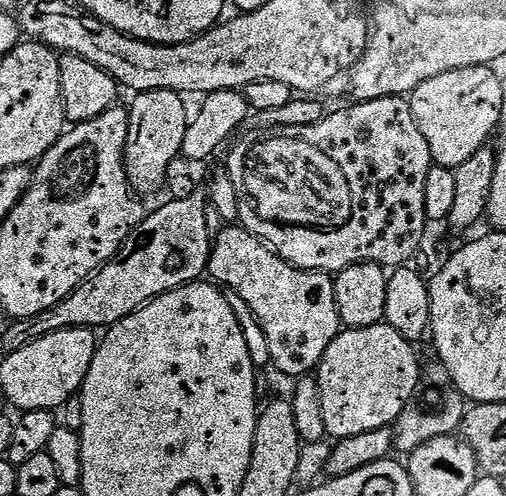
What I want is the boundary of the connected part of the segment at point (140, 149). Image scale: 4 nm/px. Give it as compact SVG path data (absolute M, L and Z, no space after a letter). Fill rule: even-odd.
M155 89L154 92L136 94L129 105L127 144L124 149L124 165L129 185L144 194L165 185L170 164L181 155L184 136L190 121L183 95L173 90Z

